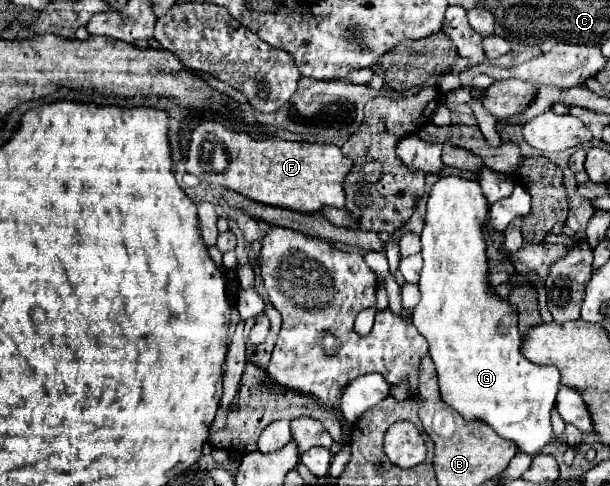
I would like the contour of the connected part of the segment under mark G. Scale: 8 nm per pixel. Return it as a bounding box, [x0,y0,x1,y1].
[412,176,560,456]

